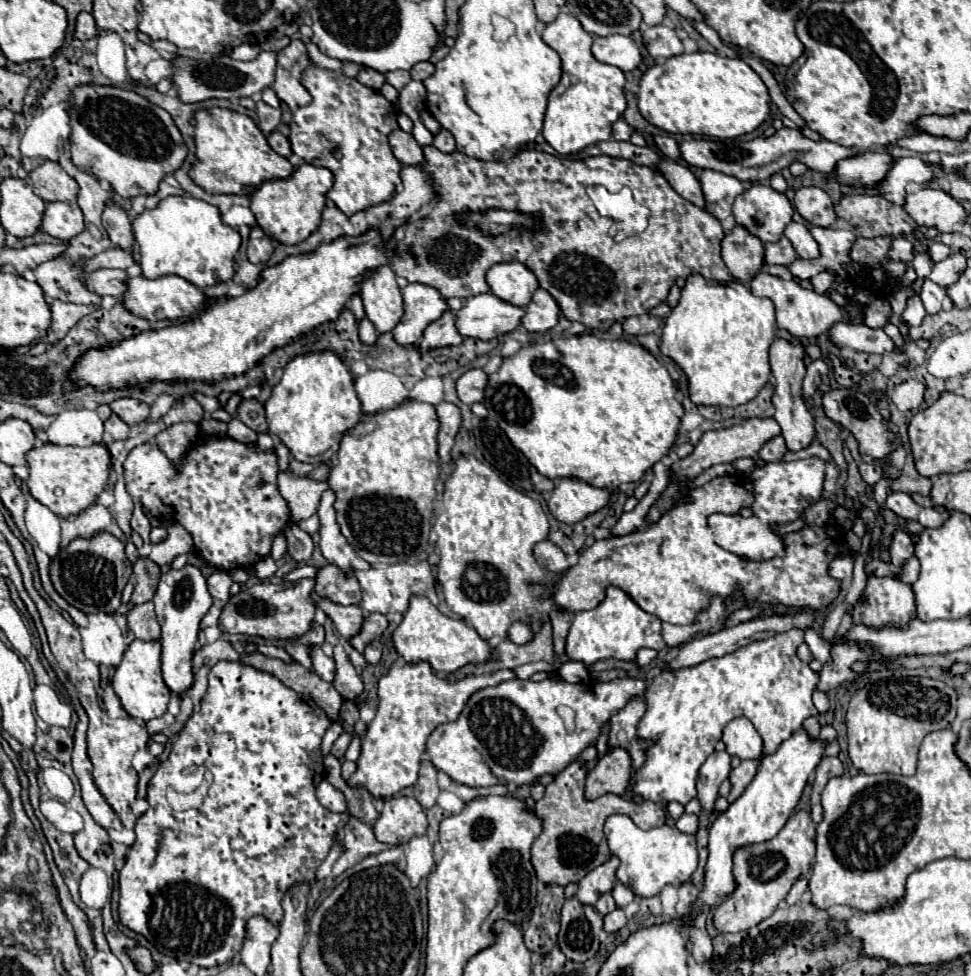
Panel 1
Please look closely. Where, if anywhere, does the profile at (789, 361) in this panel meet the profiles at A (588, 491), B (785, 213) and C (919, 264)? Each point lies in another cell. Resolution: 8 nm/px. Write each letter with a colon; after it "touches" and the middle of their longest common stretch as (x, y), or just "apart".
A: apart
B: apart
C: apart

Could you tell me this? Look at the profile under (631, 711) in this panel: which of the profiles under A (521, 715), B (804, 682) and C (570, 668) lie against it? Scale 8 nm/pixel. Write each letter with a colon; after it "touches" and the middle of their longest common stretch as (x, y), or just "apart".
A: touches (624, 706)
B: touches (640, 736)
C: apart

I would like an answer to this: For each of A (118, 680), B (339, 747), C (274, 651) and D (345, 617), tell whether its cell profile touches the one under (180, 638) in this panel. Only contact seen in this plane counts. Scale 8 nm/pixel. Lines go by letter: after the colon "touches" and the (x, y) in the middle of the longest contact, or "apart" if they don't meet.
A: touches (160, 669)
B: apart
C: apart
D: apart

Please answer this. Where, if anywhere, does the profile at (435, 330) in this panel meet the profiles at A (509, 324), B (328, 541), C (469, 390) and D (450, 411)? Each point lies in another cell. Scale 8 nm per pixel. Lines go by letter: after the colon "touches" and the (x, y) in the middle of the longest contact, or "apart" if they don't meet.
A: touches (456, 326)
B: apart
C: apart
D: apart

